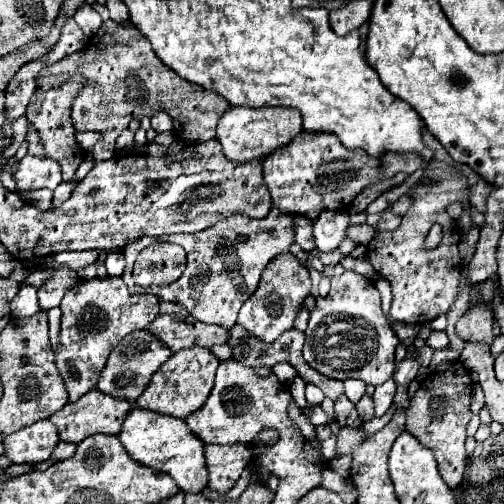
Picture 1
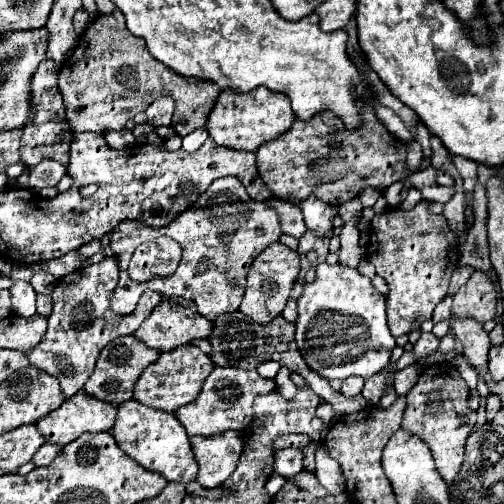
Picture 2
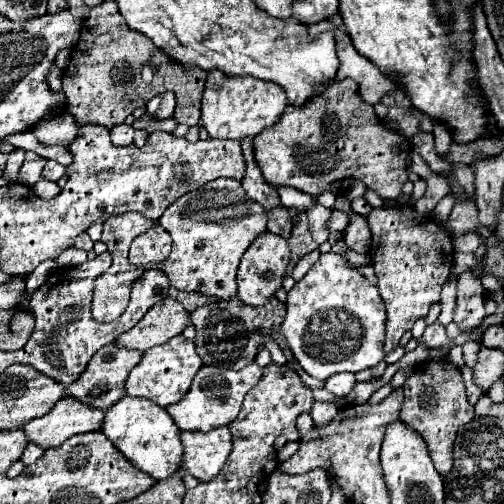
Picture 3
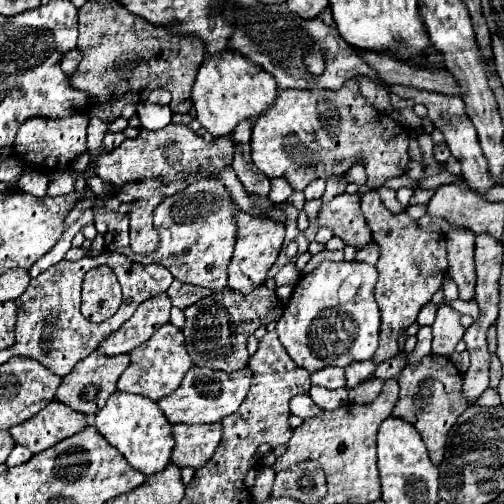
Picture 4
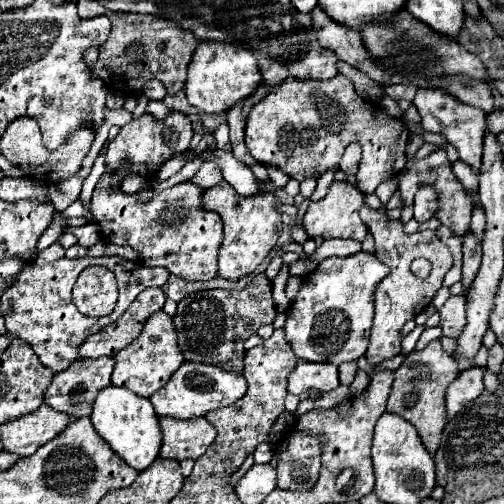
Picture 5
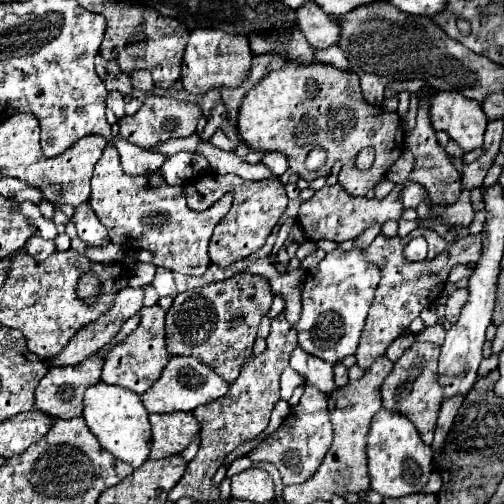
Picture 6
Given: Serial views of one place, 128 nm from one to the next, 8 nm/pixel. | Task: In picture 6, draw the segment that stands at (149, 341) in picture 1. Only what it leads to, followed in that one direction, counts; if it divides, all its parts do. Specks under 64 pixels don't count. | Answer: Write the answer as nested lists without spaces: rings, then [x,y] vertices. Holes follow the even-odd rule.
[[[90,356],[76,366],[52,366],[46,372],[44,380],[40,380],[40,384],[34,390],[34,396],[36,396],[34,406],[50,418],[76,418],[76,416],[80,416],[84,390],[90,384],[96,384],[100,380],[102,364],[104,364],[102,356]]]

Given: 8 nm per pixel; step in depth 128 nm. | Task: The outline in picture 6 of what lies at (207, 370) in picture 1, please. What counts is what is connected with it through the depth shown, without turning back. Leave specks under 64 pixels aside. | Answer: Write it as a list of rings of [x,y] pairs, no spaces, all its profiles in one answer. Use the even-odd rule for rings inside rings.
[[[154,304],[152,308],[142,308],[138,312],[140,316],[138,328],[132,334],[128,334],[126,340],[114,344],[104,358],[102,380],[106,384],[124,386],[136,394],[144,394],[158,380],[160,372],[170,360],[170,354],[166,352],[166,344],[164,344],[164,314],[166,312],[158,304]]]

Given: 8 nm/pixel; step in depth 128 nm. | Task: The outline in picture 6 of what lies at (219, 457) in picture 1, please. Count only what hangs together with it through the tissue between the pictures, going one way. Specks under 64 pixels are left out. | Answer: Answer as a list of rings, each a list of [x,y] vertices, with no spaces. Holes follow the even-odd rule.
[[[188,412],[150,414],[152,426],[152,450],[150,460],[160,460],[170,454],[182,452],[194,434],[200,432],[196,418]]]

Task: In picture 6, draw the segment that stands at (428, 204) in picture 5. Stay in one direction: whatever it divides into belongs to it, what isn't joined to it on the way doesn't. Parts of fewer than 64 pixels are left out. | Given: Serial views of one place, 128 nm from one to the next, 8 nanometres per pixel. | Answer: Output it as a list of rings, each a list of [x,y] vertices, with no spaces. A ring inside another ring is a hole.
[[[410,182],[400,190],[400,202],[404,208],[416,208],[422,200],[426,200],[426,190],[416,182]]]

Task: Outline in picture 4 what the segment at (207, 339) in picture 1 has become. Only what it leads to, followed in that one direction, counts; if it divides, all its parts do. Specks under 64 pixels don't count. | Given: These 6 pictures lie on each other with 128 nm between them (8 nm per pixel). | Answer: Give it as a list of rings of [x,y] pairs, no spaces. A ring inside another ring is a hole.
[[[160,294],[144,300],[138,306],[138,310],[132,314],[132,318],[126,324],[122,324],[122,328],[112,332],[104,342],[100,342],[96,350],[106,352],[108,356],[114,356],[114,354],[126,354],[132,348],[138,348],[140,344],[144,344],[144,340],[152,336],[152,332],[160,324],[170,320],[170,308],[172,308],[172,302],[168,294]]]

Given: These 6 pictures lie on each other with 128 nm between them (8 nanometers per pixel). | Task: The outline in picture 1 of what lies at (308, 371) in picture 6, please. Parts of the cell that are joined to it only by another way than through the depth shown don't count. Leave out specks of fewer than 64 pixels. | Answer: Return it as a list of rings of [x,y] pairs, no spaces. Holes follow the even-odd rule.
[[[352,378],[344,380],[344,394],[348,396],[350,402],[356,404],[364,396],[364,390],[366,390],[366,384],[362,380],[352,380]]]

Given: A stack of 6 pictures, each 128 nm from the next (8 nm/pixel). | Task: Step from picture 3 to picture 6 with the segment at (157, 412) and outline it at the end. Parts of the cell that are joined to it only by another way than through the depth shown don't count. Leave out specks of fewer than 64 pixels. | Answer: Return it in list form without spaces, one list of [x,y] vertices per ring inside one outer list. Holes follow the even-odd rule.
[[[104,382],[88,386],[84,394],[84,412],[82,418],[86,420],[86,426],[90,432],[98,438],[100,446],[108,450],[112,456],[132,464],[134,468],[142,466],[148,460],[150,452],[150,422],[148,412],[140,400],[138,394],[122,388],[122,386],[108,386]]]

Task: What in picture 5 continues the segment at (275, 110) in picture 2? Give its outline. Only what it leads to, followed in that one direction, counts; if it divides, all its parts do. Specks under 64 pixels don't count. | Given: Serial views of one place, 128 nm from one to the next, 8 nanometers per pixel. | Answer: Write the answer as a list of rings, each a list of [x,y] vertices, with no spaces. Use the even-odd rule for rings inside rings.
[[[200,42],[194,50],[194,56],[188,64],[188,80],[184,92],[188,102],[202,112],[216,114],[228,110],[238,100],[244,100],[252,94],[252,90],[262,82],[262,74],[258,62],[252,52],[240,48],[236,44],[218,44],[218,42]]]

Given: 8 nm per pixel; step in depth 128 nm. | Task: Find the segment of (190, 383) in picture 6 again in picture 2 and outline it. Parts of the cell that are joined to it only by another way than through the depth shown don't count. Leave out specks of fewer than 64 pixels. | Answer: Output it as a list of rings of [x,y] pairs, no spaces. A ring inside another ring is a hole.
[[[216,366],[204,380],[200,394],[190,404],[178,408],[174,414],[186,428],[188,436],[214,436],[224,430],[244,430],[252,418],[252,400],[256,394],[270,392],[274,380],[262,378],[256,370],[236,370]]]

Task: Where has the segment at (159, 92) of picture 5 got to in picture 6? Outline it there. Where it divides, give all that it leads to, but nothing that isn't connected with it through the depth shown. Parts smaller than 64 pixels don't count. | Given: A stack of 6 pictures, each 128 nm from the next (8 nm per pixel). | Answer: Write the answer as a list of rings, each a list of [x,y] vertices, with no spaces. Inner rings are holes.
[[[134,70],[134,72],[130,72],[130,80],[132,80],[134,88],[140,88],[144,92],[154,88],[154,82],[152,82],[152,76],[150,76],[148,70]]]

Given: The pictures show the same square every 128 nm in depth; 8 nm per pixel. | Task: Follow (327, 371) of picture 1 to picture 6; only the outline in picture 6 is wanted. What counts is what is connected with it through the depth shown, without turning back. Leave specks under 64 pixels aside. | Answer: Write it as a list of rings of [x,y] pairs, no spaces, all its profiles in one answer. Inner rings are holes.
[[[334,250],[318,264],[316,270],[306,272],[302,286],[302,316],[296,324],[298,344],[326,362],[336,364],[358,348],[358,338],[364,328],[368,308],[374,300],[374,290],[380,280],[380,270],[370,264],[360,250]]]

